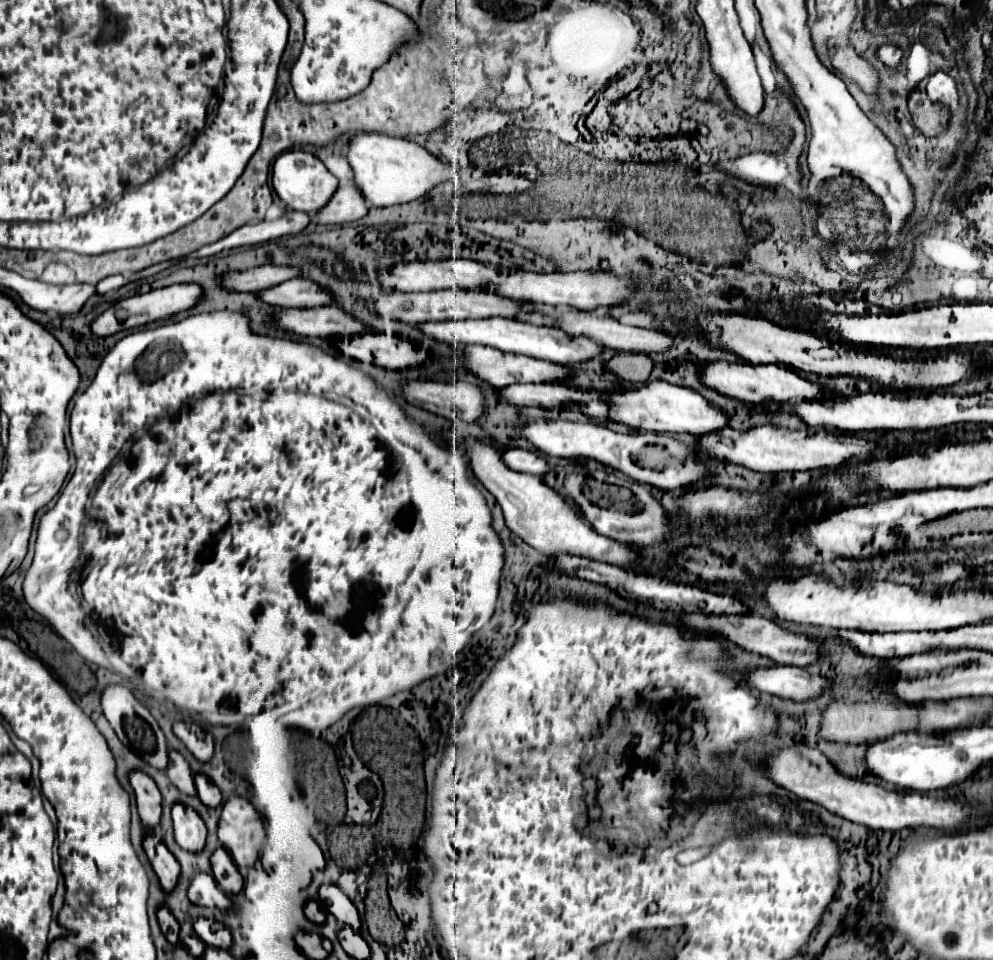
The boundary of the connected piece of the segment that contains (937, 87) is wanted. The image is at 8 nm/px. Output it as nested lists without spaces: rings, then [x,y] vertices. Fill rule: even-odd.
[[[937,70],[927,82],[927,96],[935,104],[943,104],[945,108],[959,106],[959,90],[957,82],[943,70]]]

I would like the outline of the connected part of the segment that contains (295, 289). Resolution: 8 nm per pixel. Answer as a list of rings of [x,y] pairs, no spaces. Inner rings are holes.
[[[303,278],[287,280],[279,286],[271,286],[267,290],[255,292],[255,296],[269,304],[279,308],[297,308],[297,306],[327,306],[331,304],[331,298],[313,282]]]

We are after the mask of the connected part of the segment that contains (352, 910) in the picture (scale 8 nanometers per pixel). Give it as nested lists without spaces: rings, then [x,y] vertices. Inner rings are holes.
[[[323,884],[319,890],[319,902],[321,902],[323,910],[331,912],[339,922],[351,926],[353,930],[359,930],[359,926],[361,926],[359,912],[357,912],[355,904],[339,890],[339,886]]]

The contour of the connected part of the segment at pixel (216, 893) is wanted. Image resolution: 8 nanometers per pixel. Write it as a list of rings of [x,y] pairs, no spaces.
[[[195,872],[189,884],[189,900],[201,906],[215,906],[215,908],[231,908],[231,900],[219,890],[219,884],[207,872]]]

